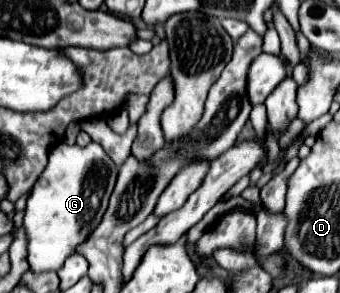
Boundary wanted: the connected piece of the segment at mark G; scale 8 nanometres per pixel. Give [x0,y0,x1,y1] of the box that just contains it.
[25,142,117,272]

